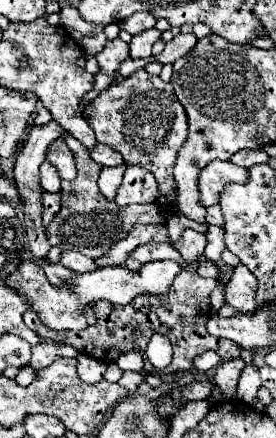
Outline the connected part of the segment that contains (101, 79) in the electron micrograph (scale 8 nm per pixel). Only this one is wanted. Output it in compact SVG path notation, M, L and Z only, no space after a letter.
M120 38L108 40L108 44L104 46L104 50L100 54L96 54L96 60L100 64L100 72L96 74L96 82L94 82L94 90L82 100L82 104L94 100L98 96L100 90L104 90L106 86L110 86L114 82L116 70L120 66L122 60L128 58L128 44L122 42Z

